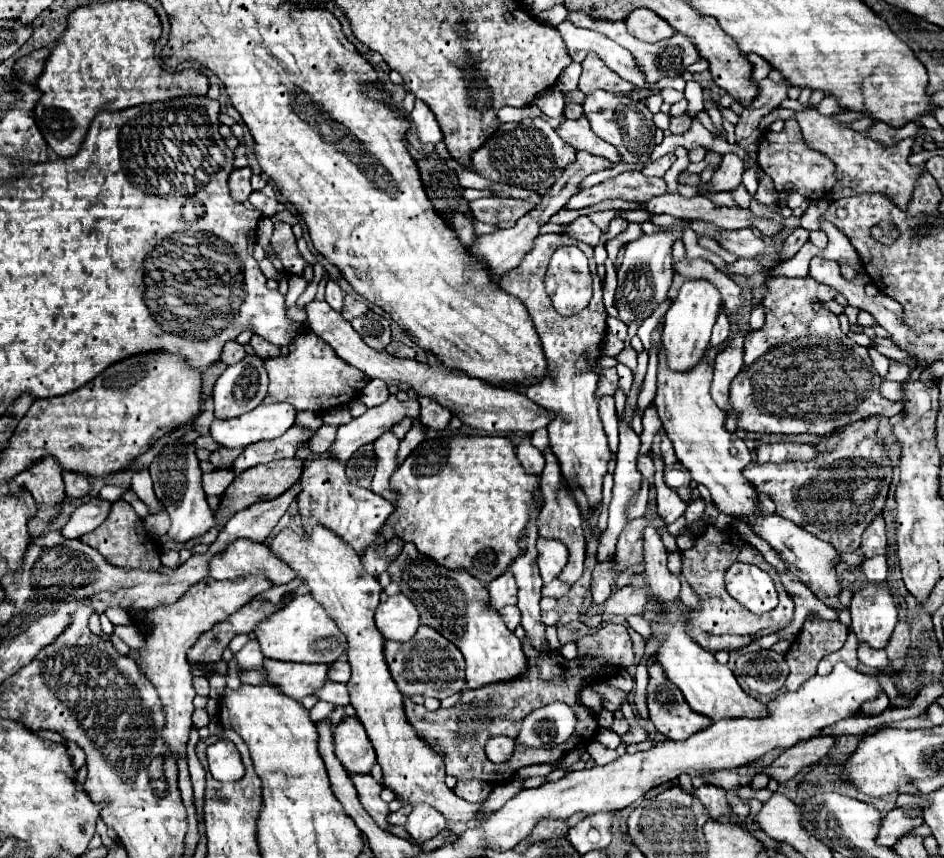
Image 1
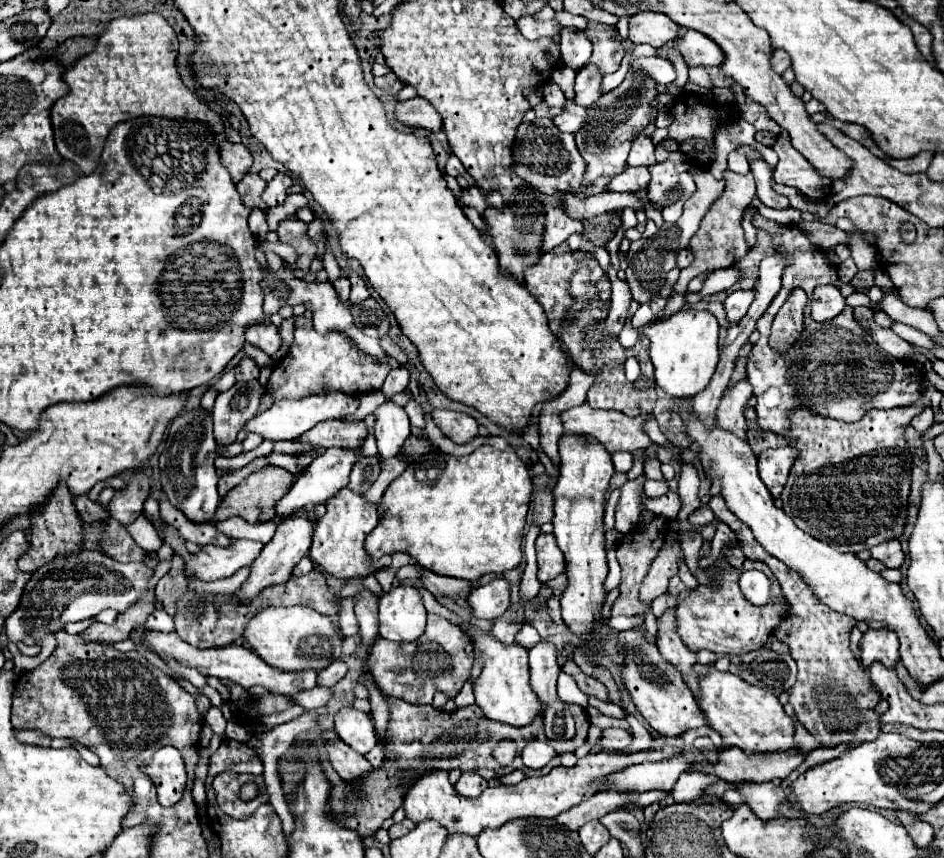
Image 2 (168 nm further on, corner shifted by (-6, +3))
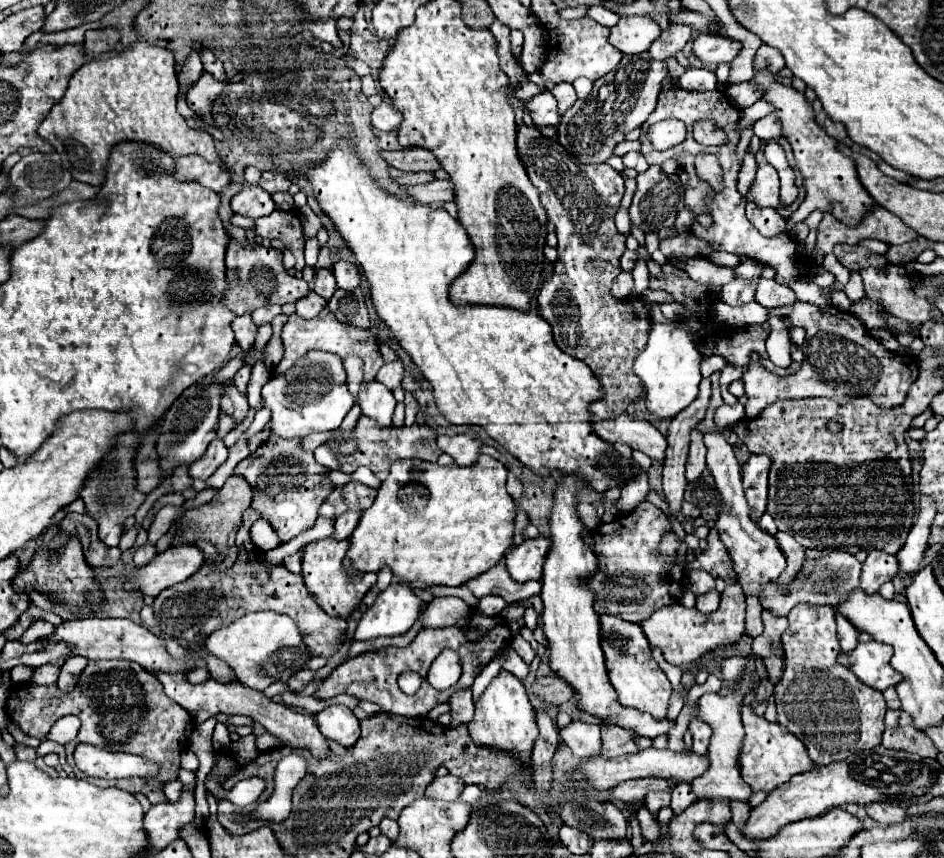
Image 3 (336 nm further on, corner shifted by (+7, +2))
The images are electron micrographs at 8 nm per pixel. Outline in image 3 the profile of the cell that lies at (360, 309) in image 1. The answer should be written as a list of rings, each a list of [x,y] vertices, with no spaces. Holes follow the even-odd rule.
[[[338,260],[334,264],[334,276],[338,280],[338,288],[342,290],[354,290],[360,284],[358,266],[352,260]]]

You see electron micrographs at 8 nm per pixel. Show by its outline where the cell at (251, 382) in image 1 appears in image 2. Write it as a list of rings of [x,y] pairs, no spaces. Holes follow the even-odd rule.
[[[251,381],[251,383],[235,383],[231,389],[223,391],[217,395],[215,407],[213,407],[213,427],[215,427],[215,439],[219,445],[229,445],[235,441],[237,433],[243,429],[243,423],[249,421],[257,411],[259,411],[259,403],[263,397],[263,385],[259,381]]]

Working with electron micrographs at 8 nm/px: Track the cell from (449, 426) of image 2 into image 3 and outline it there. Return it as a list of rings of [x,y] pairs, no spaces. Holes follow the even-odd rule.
[[[460,434],[460,436],[438,436],[438,446],[442,452],[454,458],[458,466],[472,466],[478,462],[482,440],[474,434]]]

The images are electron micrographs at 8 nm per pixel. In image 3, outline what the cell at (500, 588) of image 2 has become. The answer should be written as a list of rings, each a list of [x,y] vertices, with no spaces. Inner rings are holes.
[[[434,598],[428,602],[422,622],[422,628],[446,628],[456,624],[462,618],[468,618],[474,608],[460,598]]]

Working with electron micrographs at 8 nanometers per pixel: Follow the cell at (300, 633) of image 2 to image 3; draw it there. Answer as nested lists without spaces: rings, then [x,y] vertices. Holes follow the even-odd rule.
[[[250,612],[238,618],[230,626],[210,634],[210,638],[204,640],[202,650],[222,658],[222,662],[232,668],[236,680],[254,690],[264,690],[272,682],[286,682],[292,674],[302,670],[312,656],[306,650],[294,620],[276,612]]]

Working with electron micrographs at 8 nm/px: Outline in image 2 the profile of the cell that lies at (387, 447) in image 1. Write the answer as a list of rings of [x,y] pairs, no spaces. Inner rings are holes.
[[[387,401],[375,411],[375,439],[381,459],[391,459],[401,453],[405,439],[409,437],[409,417],[403,407]]]

